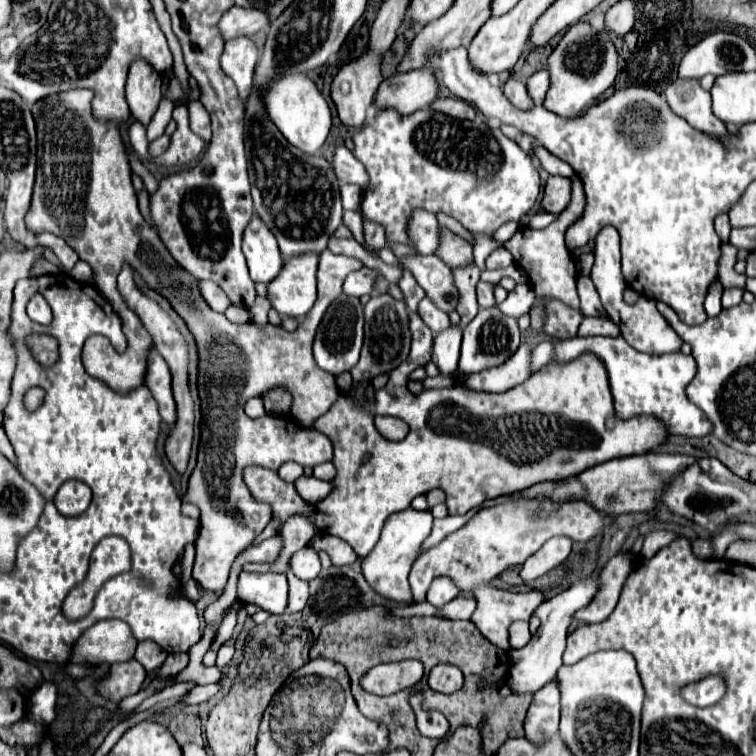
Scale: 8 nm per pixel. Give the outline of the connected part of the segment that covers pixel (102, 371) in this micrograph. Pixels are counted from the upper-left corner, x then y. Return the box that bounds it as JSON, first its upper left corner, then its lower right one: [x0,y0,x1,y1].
[83,279,153,393]

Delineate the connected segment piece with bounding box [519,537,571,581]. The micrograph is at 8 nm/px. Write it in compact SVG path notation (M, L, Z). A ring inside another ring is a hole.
M551 537L533 557L525 561L521 567L521 579L523 581L535 581L543 577L547 571L561 565L571 553L571 541L569 537Z

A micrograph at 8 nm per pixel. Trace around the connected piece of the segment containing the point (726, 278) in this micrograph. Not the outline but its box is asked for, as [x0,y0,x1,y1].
[719,243,745,287]

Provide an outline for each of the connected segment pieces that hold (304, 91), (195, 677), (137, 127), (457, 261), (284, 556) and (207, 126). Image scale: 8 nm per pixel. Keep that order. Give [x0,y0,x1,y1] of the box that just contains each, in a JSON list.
[[265,73,331,153],[167,627,222,685],[129,121,149,159],[435,229,473,267],[243,517,317,573],[189,101,211,141]]

